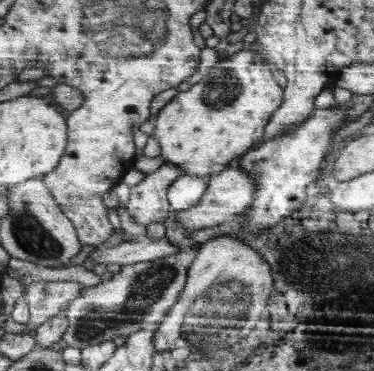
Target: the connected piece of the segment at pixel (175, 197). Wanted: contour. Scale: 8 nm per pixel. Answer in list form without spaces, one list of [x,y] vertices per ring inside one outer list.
[[[180,176],[167,192],[171,211],[186,210],[202,201],[207,191],[207,179]]]

